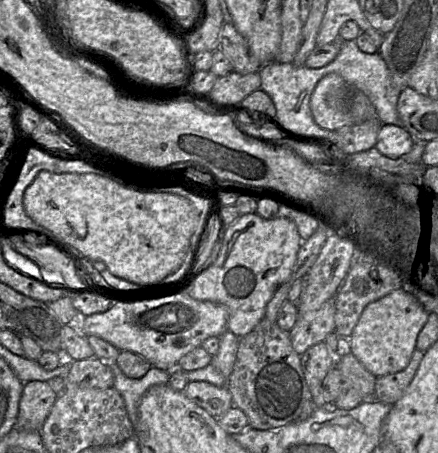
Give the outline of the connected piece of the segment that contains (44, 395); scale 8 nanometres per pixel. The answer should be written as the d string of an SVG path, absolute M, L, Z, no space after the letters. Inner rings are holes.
M46 381L23 383L16 427L40 431L57 399L57 395Z

